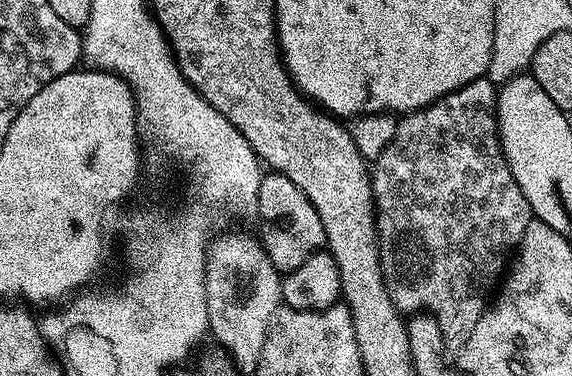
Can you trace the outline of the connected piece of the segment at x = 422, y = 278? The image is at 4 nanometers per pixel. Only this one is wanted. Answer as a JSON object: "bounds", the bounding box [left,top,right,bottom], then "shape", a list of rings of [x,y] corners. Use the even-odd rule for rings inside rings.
{"bounds":[370,78,532,354],"shape":[[[483,78],[460,86],[426,108],[417,108],[415,112],[405,113],[395,123],[394,136],[389,146],[378,155],[377,160],[372,164],[370,185],[374,191],[374,221],[378,227],[378,239],[382,249],[382,267],[393,283],[395,280],[396,283],[410,288],[411,309],[425,310],[436,318],[436,322],[440,322],[440,334],[444,334],[444,346],[446,352],[450,354],[456,354],[466,345],[468,338],[472,338],[472,330],[476,330],[476,322],[480,322],[483,312],[488,307],[486,288],[495,287],[496,281],[507,267],[508,257],[517,249],[518,243],[522,241],[524,230],[528,230],[528,222],[532,219],[528,198],[524,198],[524,190],[520,190],[516,178],[512,178],[512,170],[502,152],[502,140],[498,137],[498,118],[495,112],[497,106],[498,88],[493,80]],[[422,236],[432,238],[432,242],[428,244],[428,252],[430,252],[428,258],[416,258],[416,238],[422,238]]]}

